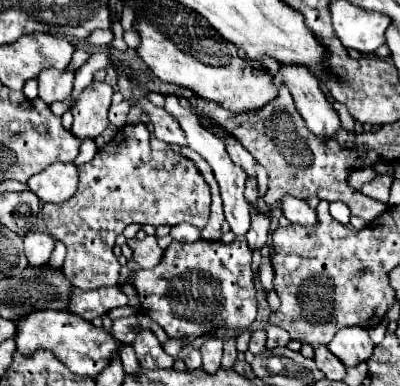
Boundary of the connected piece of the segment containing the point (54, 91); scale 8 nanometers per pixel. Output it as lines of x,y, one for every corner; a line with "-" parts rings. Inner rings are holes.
44,69
38,77
38,97
48,105
54,101
66,101
72,91
72,79
74,73

